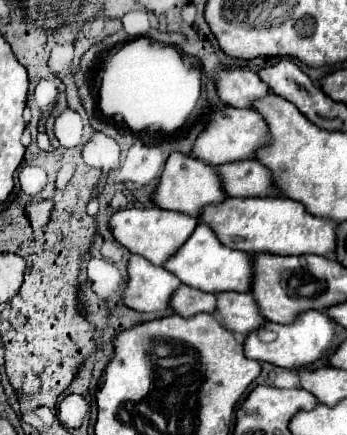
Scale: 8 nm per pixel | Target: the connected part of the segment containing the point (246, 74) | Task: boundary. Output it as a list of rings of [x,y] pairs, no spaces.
[[[248,68],[216,70],[212,78],[220,100],[234,108],[252,108],[254,100],[270,94],[268,86],[258,78],[258,74]]]

